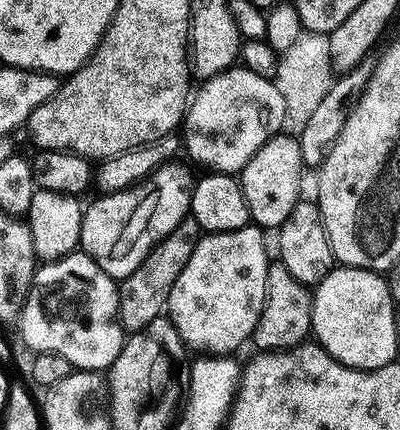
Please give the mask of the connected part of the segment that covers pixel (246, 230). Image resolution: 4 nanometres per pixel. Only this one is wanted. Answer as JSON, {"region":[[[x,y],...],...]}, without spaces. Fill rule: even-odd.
{"region":[[[254,224],[220,234],[207,232],[193,248],[193,256],[181,268],[181,276],[177,276],[167,301],[171,323],[190,349],[192,346],[199,350],[195,352],[225,356],[250,339],[265,304],[269,257],[263,234]]]}

